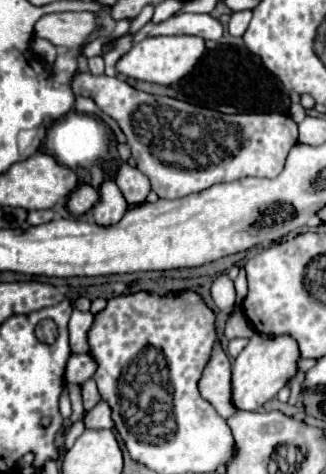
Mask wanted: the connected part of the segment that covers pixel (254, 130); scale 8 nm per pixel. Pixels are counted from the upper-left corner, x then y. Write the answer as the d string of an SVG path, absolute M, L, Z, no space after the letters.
M79 73L73 79L75 95L91 97L97 107L123 129L137 169L149 177L151 189L163 199L201 193L217 183L243 177L275 177L283 171L287 153L299 143L297 123L283 113L223 115L195 107L175 97L155 97L131 87L123 77Z

